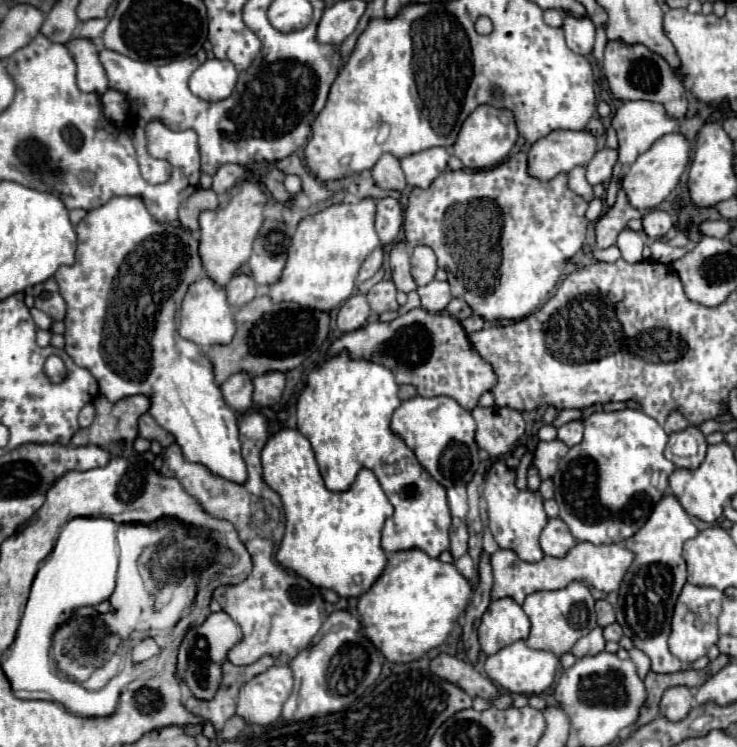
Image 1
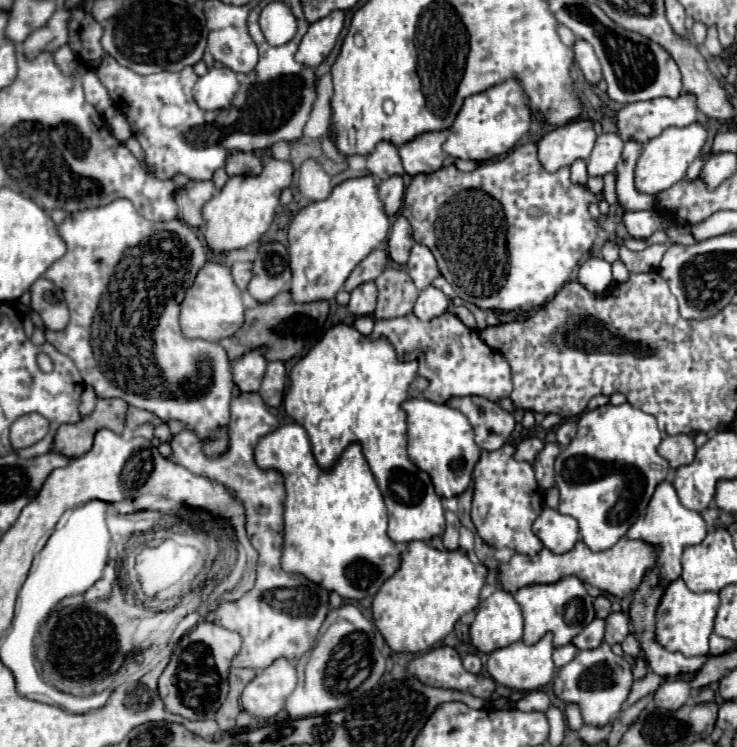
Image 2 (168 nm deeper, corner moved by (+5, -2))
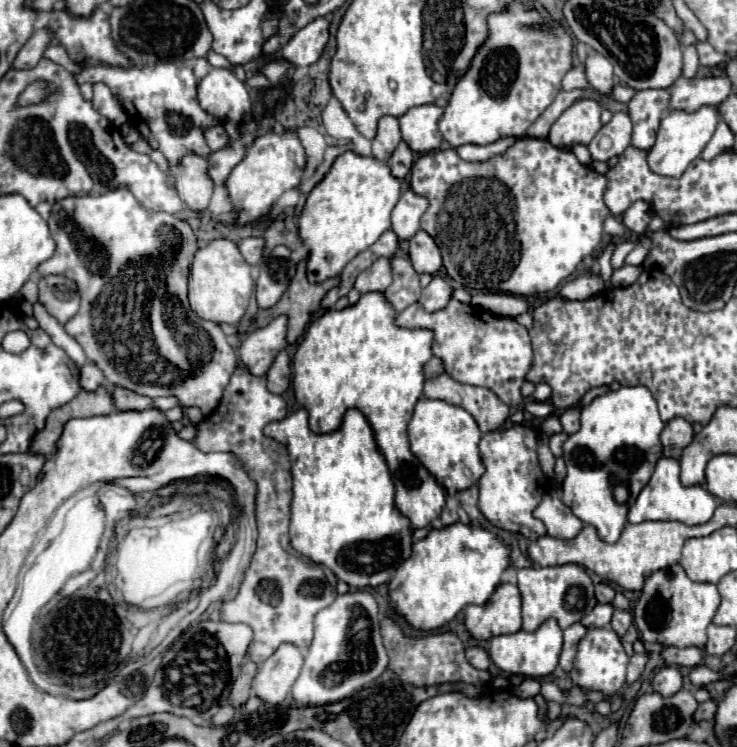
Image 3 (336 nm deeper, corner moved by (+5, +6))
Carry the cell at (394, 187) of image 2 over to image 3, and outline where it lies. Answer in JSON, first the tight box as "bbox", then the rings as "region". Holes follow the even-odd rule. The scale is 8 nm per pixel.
{"bbox":[388,142,414,180],"region":[[[400,142],[398,148],[394,150],[392,158],[388,160],[392,176],[396,176],[398,180],[404,180],[406,174],[410,172],[410,168],[412,168],[412,162],[414,162],[414,152],[408,148],[406,142]]]}

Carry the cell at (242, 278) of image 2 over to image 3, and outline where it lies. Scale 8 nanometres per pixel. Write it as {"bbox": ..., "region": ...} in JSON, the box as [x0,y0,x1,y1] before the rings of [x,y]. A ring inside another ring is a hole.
{"bbox":[238,238,264,266],"region":[[[246,238],[238,244],[244,260],[250,264],[250,266],[256,266],[260,256],[262,256],[262,250],[264,250],[264,240],[262,238]]]}

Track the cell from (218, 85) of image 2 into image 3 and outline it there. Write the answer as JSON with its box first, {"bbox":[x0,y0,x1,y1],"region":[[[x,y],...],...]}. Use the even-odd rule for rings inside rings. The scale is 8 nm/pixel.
{"bbox":[198,68,256,186],"region":[[[212,68],[200,82],[198,82],[198,102],[200,106],[208,112],[208,114],[214,114],[214,116],[224,116],[226,122],[224,122],[224,128],[230,136],[230,144],[224,148],[224,150],[218,150],[214,152],[210,158],[208,158],[208,174],[210,178],[214,180],[216,186],[222,186],[224,180],[228,178],[230,170],[244,158],[248,146],[250,146],[250,136],[256,132],[256,120],[254,120],[254,110],[252,110],[252,98],[250,98],[250,92],[246,88],[244,82],[240,82],[234,72],[226,70],[226,68]]]}

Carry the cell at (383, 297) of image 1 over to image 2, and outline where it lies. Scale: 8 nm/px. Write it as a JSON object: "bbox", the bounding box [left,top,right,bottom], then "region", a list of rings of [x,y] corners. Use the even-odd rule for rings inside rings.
{"bbox":[374,268,420,318],"region":[[[386,268],[378,278],[378,304],[374,310],[374,318],[400,318],[412,312],[414,302],[420,290],[410,280],[404,268]]]}

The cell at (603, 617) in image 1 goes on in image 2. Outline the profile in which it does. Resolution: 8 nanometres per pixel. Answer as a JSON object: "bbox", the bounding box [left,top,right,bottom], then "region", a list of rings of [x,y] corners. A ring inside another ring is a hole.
{"bbox":[594,596,612,618],"region":[[[598,596],[596,600],[594,600],[594,610],[596,610],[596,618],[608,618],[608,614],[612,612],[610,610],[610,600],[606,598],[606,596]]]}

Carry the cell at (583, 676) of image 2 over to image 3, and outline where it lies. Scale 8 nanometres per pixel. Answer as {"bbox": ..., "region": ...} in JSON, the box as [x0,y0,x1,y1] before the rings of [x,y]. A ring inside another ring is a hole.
{"bbox":[570,628,628,696],"region":[[[590,628],[578,644],[578,654],[574,658],[574,668],[570,670],[570,678],[582,690],[588,692],[596,690],[602,692],[604,696],[614,696],[620,694],[626,684],[626,666],[628,666],[628,656],[616,632],[612,628]]]}

